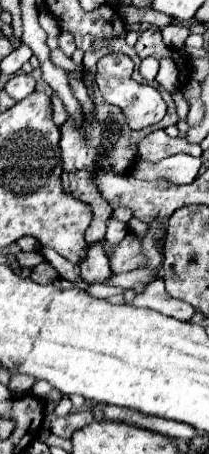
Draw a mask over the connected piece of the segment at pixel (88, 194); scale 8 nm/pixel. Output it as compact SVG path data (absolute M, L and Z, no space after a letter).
M161 90L163 100L167 102L167 116L165 120L157 122L151 128L145 130L131 130L125 124L125 116L119 108L107 104L97 92L93 92L93 102L95 102L95 122L89 124L85 120L85 126L81 130L73 128L71 122L61 126L61 156L63 156L63 190L67 190L69 194L75 194L75 198L79 198L81 202L87 202L91 206L93 212L93 220L91 226L85 230L85 242L87 244L95 244L99 240L105 238L105 230L107 230L107 218L113 214L113 208L103 200L103 196L99 194L99 190L93 184L95 178L95 170L103 170L103 168L113 168L117 174L125 174L131 164L135 162L135 154L137 154L137 142L141 138L145 138L151 130L157 128L167 128L171 124L177 124L177 112L175 112L175 104L171 100L171 94L167 94L165 90Z

